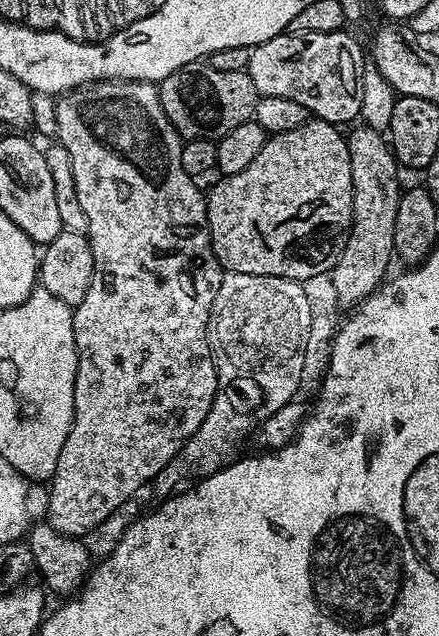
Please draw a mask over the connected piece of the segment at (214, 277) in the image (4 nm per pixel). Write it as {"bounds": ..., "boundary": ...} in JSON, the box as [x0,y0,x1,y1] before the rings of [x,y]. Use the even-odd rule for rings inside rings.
{"bounds":[46,78,224,538],"boundary":[[[111,78],[109,82],[89,82],[86,86],[78,86],[74,90],[69,90],[67,94],[61,95],[57,99],[58,107],[54,110],[54,130],[58,133],[56,138],[57,145],[64,148],[64,152],[68,152],[68,157],[72,159],[72,180],[76,180],[76,196],[80,199],[80,208],[84,208],[84,216],[88,216],[88,228],[85,235],[90,240],[92,248],[92,256],[94,257],[94,271],[92,272],[92,284],[88,288],[88,296],[84,296],[84,300],[80,300],[78,306],[73,307],[74,312],[74,335],[76,336],[76,348],[78,349],[78,367],[76,368],[76,384],[74,385],[74,423],[68,432],[68,440],[64,440],[64,448],[60,448],[60,456],[56,460],[56,472],[54,477],[49,479],[48,493],[50,503],[46,509],[46,518],[48,524],[52,528],[56,528],[56,532],[67,534],[69,538],[82,538],[86,536],[89,530],[97,528],[101,522],[106,522],[149,478],[154,478],[173,458],[177,459],[181,455],[185,445],[190,441],[190,437],[200,428],[200,424],[204,424],[204,416],[208,416],[208,412],[212,408],[212,400],[218,391],[218,370],[214,367],[214,356],[210,353],[210,340],[208,337],[209,331],[209,316],[212,312],[212,304],[216,299],[216,294],[220,289],[220,284],[224,271],[222,265],[218,262],[218,258],[214,254],[213,248],[210,246],[210,229],[206,226],[206,198],[198,191],[199,183],[191,178],[188,172],[184,172],[184,168],[180,164],[180,152],[182,151],[183,139],[180,137],[177,130],[168,120],[168,116],[162,107],[162,101],[158,95],[159,87],[152,82],[137,82],[136,80],[124,80],[123,78]]]}

